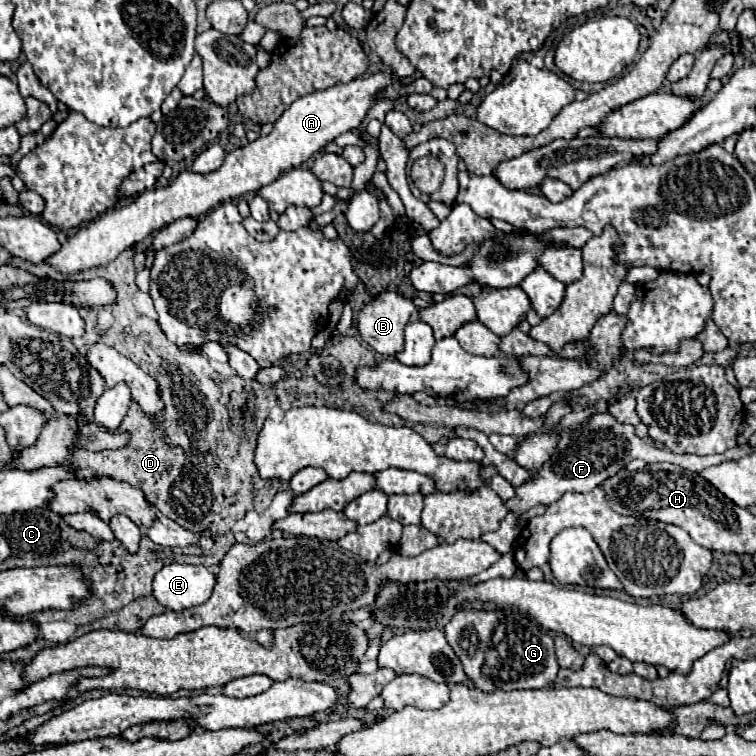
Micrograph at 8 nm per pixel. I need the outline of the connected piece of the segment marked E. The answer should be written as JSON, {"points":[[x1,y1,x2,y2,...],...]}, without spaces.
{"points":[[170,563,154,575,152,593,162,607,184,611,204,603,212,595,212,583,216,583,216,575,202,565]]}

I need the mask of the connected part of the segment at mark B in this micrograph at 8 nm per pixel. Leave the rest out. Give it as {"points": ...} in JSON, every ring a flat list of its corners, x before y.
{"points":[[386,291,362,309,358,333,376,353,394,357,404,349,404,327,414,311,416,305,410,299]]}

